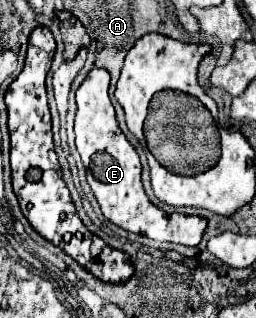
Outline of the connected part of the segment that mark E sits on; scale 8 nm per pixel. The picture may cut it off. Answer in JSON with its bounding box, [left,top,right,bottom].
[75,69,207,247]

